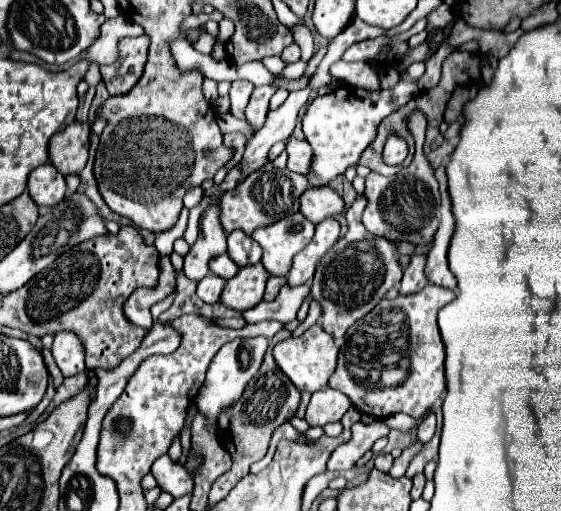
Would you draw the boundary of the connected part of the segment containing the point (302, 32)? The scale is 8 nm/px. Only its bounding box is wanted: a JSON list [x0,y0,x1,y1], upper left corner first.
[292,26,314,62]

